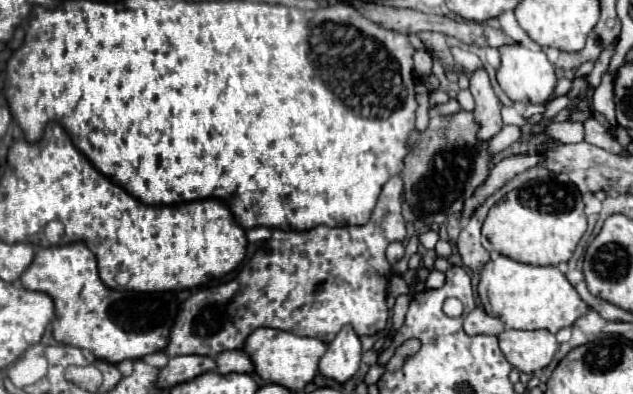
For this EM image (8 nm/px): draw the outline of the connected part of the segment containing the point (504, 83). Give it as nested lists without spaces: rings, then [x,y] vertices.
[[[510,45],[510,47],[500,47],[500,55],[502,55],[502,65],[498,69],[498,83],[512,101],[544,105],[554,95],[554,89],[558,83],[556,69],[546,59],[544,51],[540,51],[536,47],[528,49],[524,45]]]

